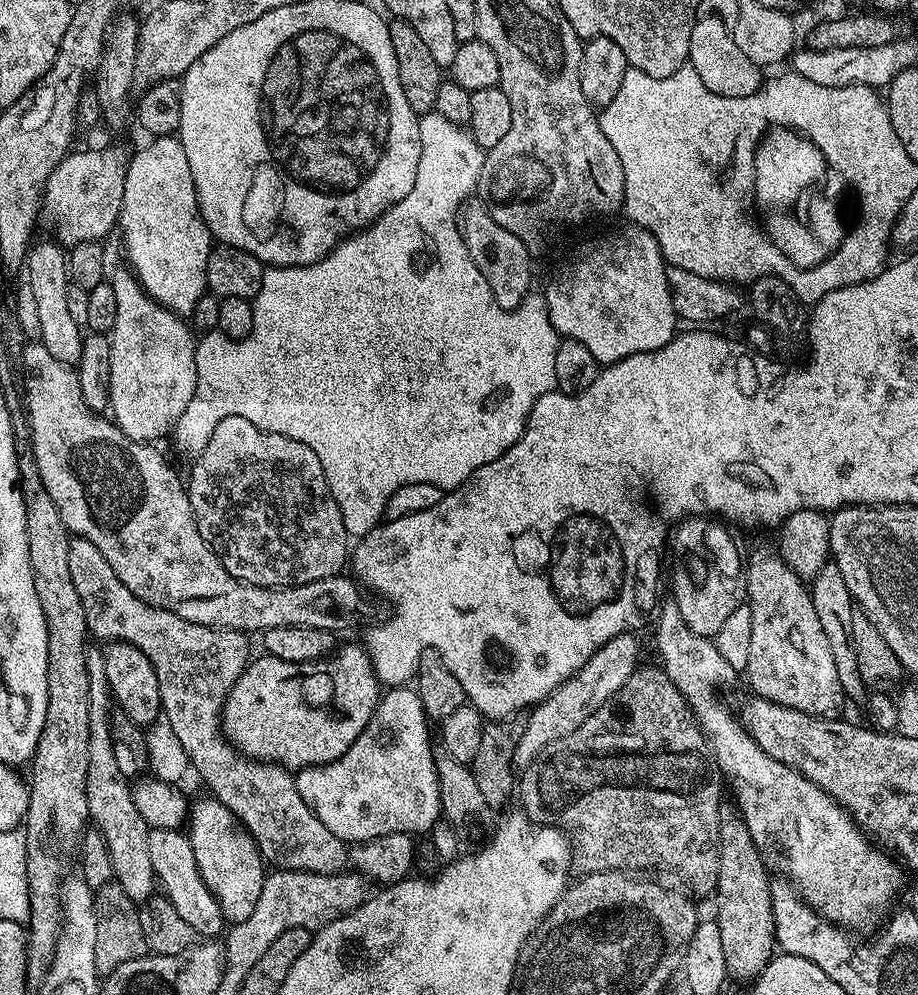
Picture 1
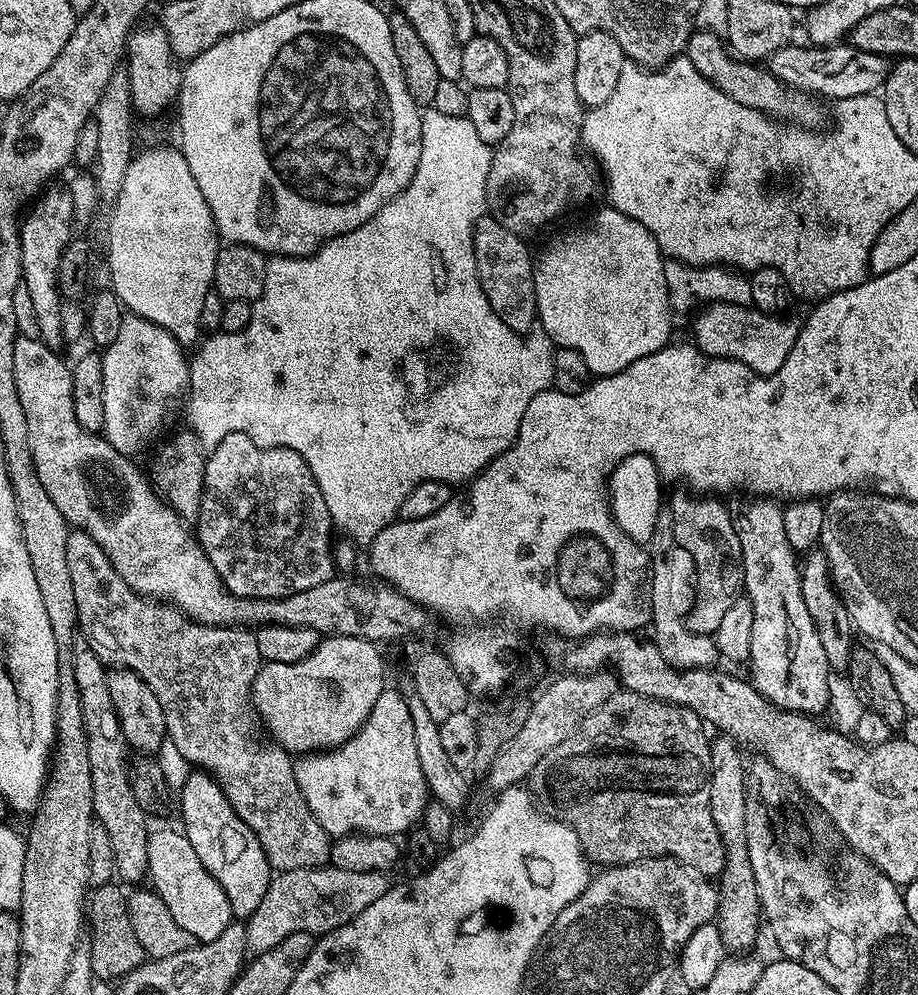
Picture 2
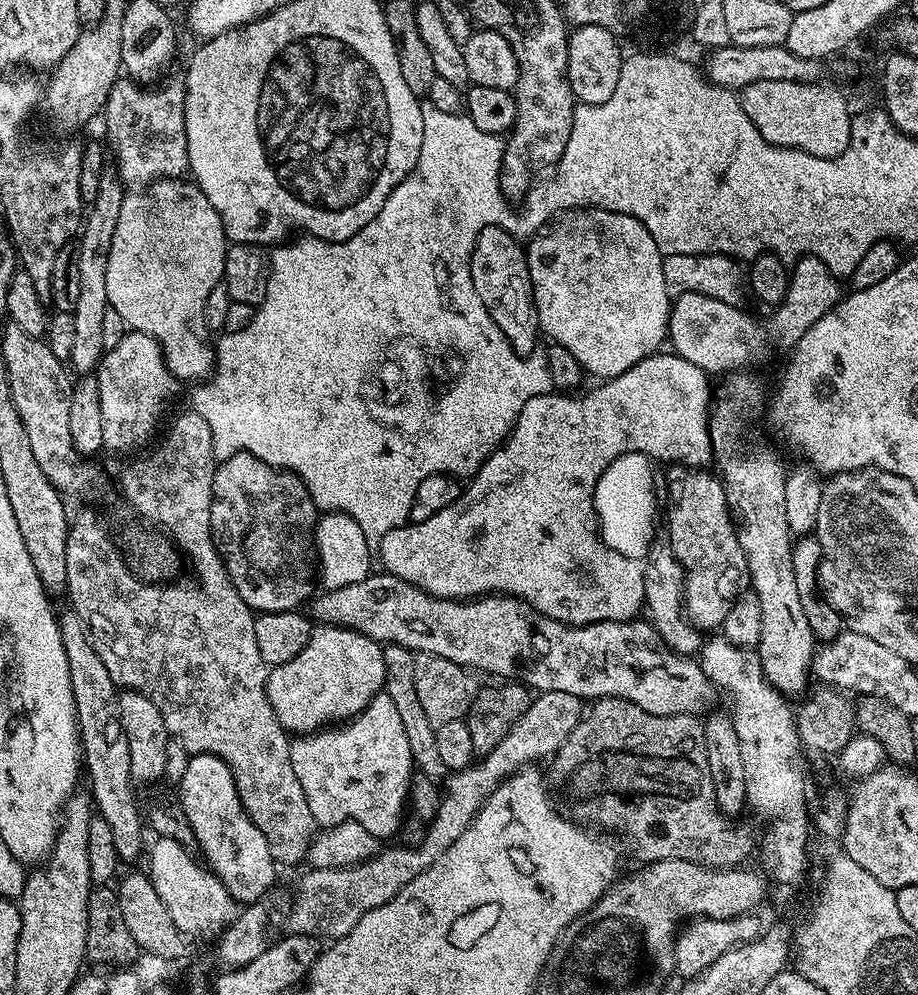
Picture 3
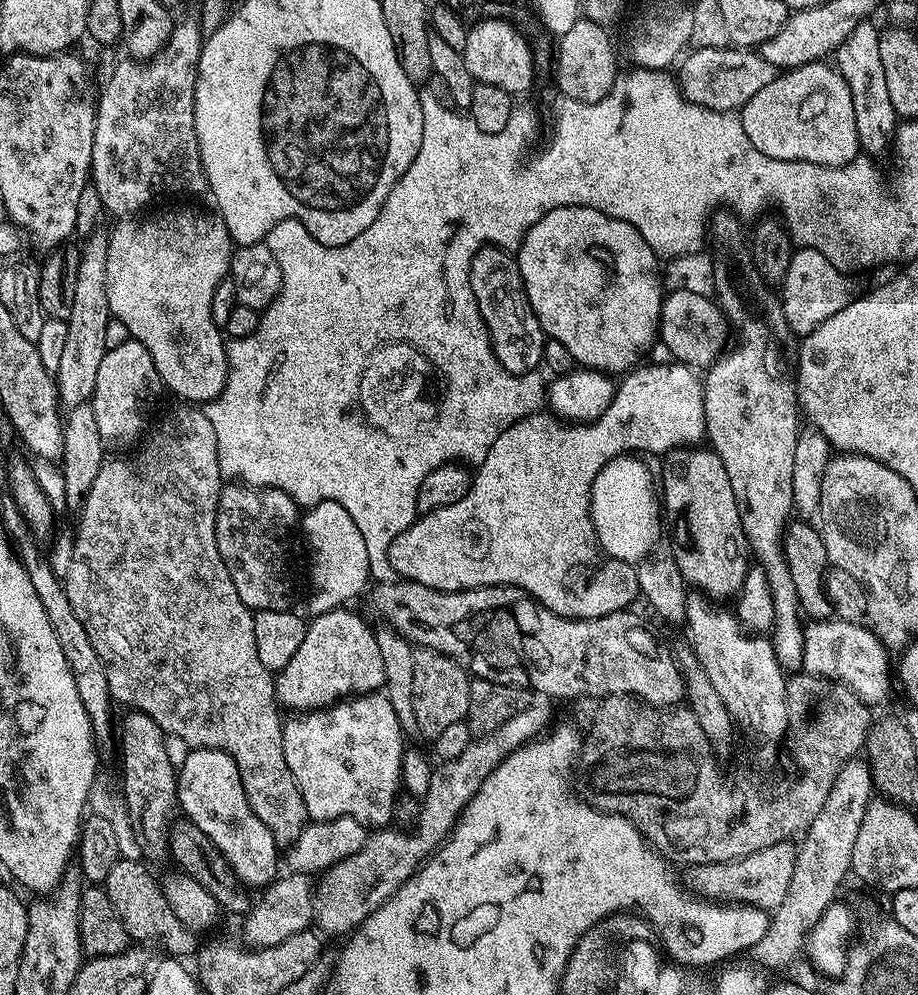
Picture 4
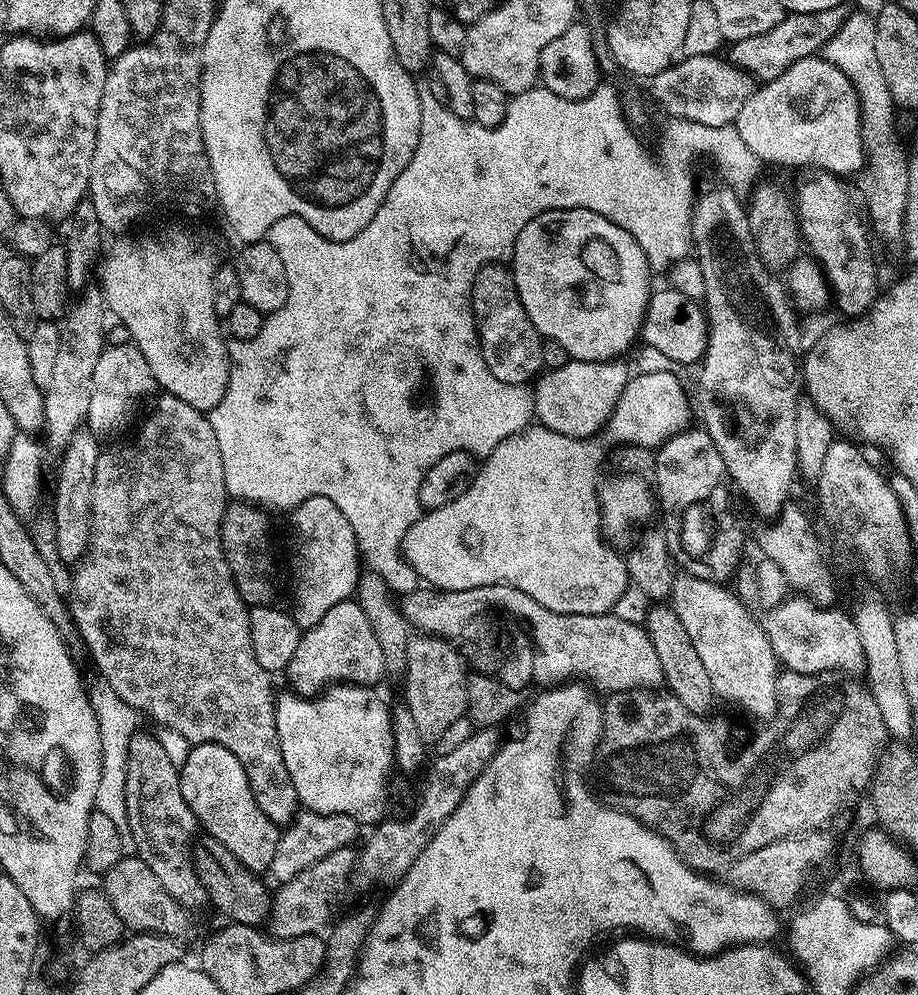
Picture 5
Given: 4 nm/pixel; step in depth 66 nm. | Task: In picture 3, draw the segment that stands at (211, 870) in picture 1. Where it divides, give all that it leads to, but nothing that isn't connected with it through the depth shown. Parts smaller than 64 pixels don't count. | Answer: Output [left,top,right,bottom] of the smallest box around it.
[178,754,278,906]

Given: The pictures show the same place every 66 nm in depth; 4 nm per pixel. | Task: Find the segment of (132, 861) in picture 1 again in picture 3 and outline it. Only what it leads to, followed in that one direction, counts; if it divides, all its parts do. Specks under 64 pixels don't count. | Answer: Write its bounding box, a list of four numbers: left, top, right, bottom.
[59,606,146,861]

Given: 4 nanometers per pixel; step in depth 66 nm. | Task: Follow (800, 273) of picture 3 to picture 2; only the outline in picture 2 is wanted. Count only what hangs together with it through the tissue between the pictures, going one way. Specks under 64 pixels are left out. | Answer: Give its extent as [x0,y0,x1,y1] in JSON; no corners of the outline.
[692,303,800,376]

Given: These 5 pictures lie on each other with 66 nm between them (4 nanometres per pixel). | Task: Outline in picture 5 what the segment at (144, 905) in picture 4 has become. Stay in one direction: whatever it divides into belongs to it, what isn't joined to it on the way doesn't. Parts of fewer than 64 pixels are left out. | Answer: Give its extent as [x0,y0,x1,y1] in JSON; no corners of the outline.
[102,854,192,942]

